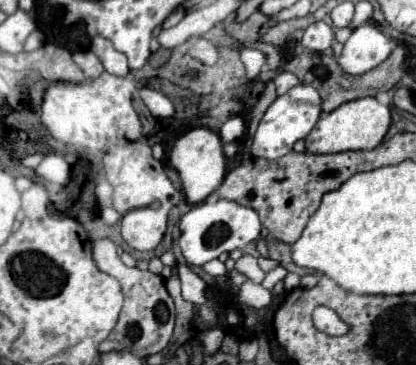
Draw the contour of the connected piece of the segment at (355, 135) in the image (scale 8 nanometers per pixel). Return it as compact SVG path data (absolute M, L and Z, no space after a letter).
M374 96L350 100L318 120L314 130L306 138L306 152L330 154L346 150L372 150L382 142L390 124L392 124L390 108L386 104L380 104Z

